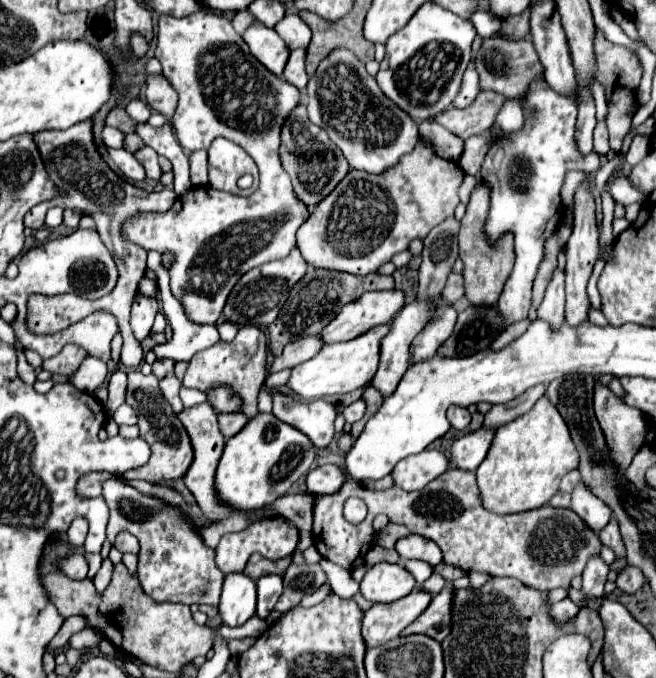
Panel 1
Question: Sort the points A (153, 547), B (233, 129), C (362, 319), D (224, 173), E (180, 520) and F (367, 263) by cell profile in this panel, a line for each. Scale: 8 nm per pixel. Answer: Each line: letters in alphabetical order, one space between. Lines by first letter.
A E
B
C
D
F

